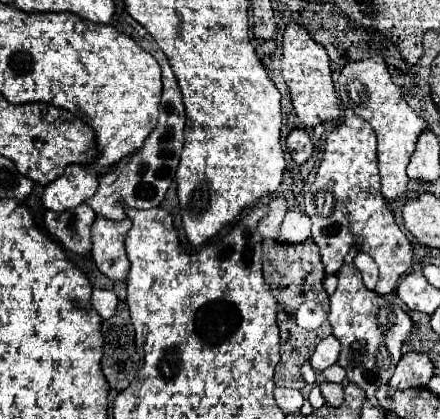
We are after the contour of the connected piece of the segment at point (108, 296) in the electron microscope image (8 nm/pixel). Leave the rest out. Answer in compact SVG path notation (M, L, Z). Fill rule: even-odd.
M94 289L92 291L92 305L94 305L94 309L98 311L98 315L102 319L108 319L116 311L118 297L112 291L108 291L108 289Z

